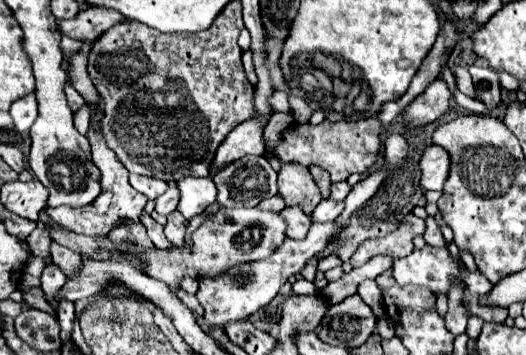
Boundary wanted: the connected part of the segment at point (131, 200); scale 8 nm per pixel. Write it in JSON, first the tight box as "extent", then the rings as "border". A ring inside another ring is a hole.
{"extent":[47,128,147,236],"border":[[[93,128],[87,132],[87,138],[91,142],[91,150],[93,150],[93,162],[99,166],[101,170],[101,182],[105,182],[105,188],[101,190],[101,196],[95,198],[95,202],[83,206],[83,208],[67,208],[67,206],[59,206],[59,208],[47,208],[47,216],[61,228],[65,228],[67,232],[75,232],[75,234],[85,234],[85,236],[103,236],[107,234],[117,222],[121,222],[123,218],[131,218],[131,220],[139,220],[147,198],[143,194],[139,194],[135,188],[131,188],[129,184],[129,172],[127,168],[123,168],[123,164],[117,160],[115,152],[111,152],[111,148],[107,148],[103,134],[93,132]]]}

